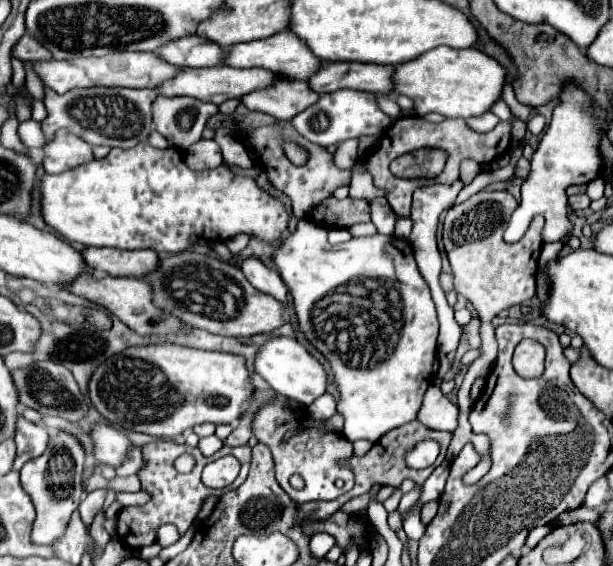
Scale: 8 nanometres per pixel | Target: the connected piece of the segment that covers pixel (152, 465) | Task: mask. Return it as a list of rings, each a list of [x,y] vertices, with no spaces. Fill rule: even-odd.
[[[153,441],[153,443],[147,443],[141,447],[141,453],[143,453],[143,467],[139,469],[137,477],[141,481],[141,489],[149,491],[151,493],[151,501],[147,505],[141,505],[141,507],[125,507],[121,513],[119,513],[119,519],[117,519],[117,537],[129,547],[129,549],[141,549],[145,545],[151,545],[155,543],[155,537],[157,537],[157,529],[165,523],[172,523],[178,529],[183,531],[189,529],[194,519],[199,513],[199,507],[201,507],[201,501],[207,497],[207,495],[217,495],[221,497],[225,491],[231,491],[233,487],[239,487],[243,481],[245,481],[245,475],[249,471],[249,459],[251,459],[251,449],[247,445],[243,447],[223,447],[219,449],[215,455],[211,457],[203,457],[199,453],[197,447],[189,447],[189,445],[177,445],[175,441]],[[183,453],[191,453],[195,457],[195,467],[191,473],[179,473],[173,465],[173,461],[183,455]],[[225,455],[235,455],[243,465],[241,465],[241,473],[239,477],[225,489],[211,489],[211,487],[205,487],[203,481],[201,481],[201,471],[207,463],[219,459],[219,457],[225,457]]]

